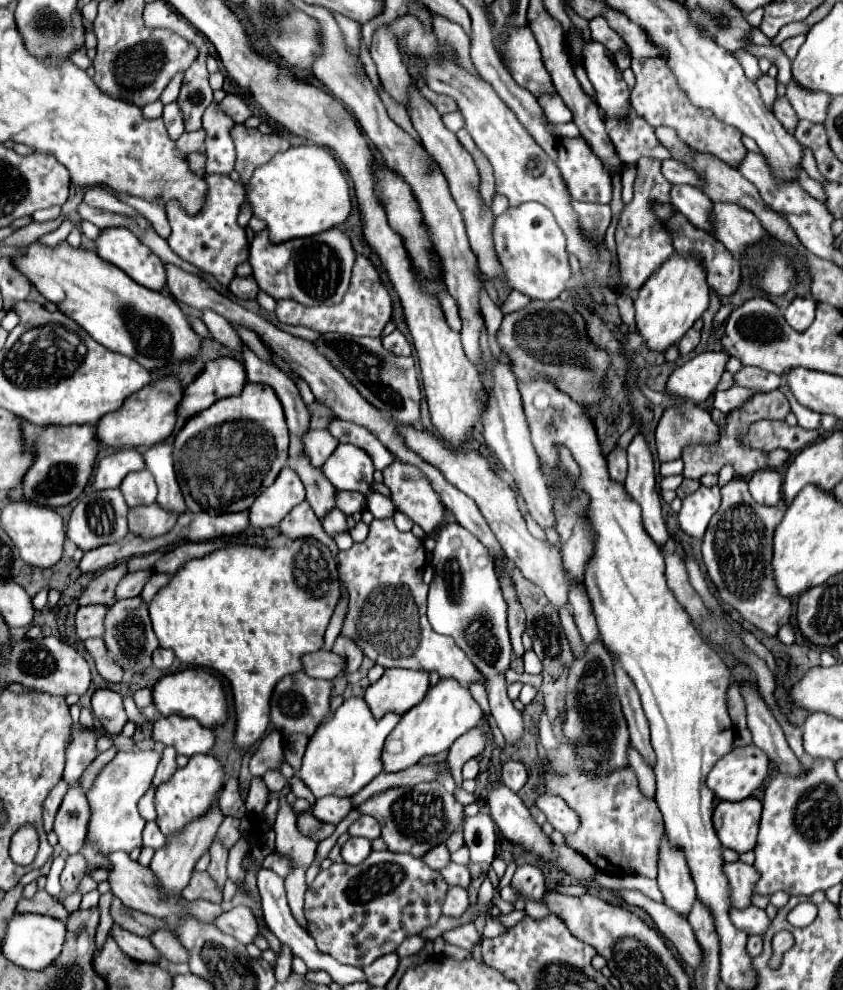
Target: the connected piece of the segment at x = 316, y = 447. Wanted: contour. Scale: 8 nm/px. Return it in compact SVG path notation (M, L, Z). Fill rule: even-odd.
M310 429L302 435L302 453L314 467L320 467L336 447L338 439L328 429Z

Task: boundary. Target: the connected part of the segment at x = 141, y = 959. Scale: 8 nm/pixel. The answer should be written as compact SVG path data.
M114 925L114 927L110 929L110 935L116 939L118 947L120 947L128 957L132 957L134 961L138 961L138 963L158 963L160 953L154 949L154 945L150 943L150 939L132 935L130 931L124 931L124 929L118 927L118 925Z

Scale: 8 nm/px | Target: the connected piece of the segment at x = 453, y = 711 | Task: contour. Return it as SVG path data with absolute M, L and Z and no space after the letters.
M454 679L438 681L438 685L430 687L424 701L412 711L404 713L392 733L386 737L386 745L382 751L382 765L386 773L396 773L416 765L426 755L438 755L446 751L460 735L468 729L476 727L484 717L478 703L472 699L470 691L454 683Z

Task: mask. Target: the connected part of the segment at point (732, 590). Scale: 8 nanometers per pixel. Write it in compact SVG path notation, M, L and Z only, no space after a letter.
M732 479L722 487L722 503L710 521L702 557L712 583L718 589L722 603L734 607L746 621L768 635L776 635L782 625L790 621L790 599L780 599L772 587L772 535L784 515L784 507L758 505L748 491L744 479Z

